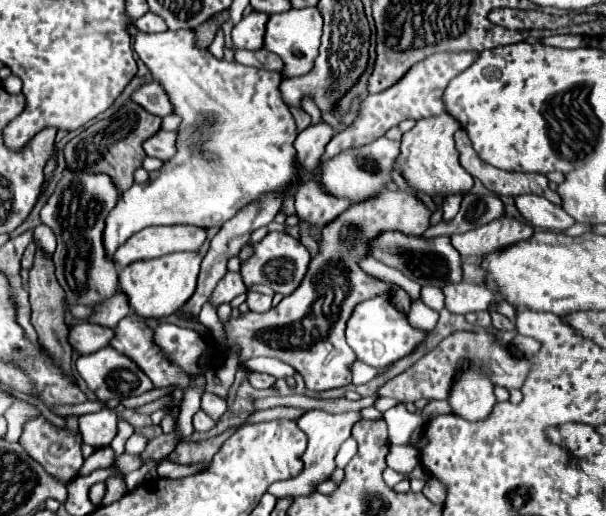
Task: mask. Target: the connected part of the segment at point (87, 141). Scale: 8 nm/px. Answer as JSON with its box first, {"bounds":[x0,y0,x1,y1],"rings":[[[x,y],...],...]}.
{"bounds":[64,100,162,194],"rings":[[[128,100],[108,120],[94,122],[90,128],[82,130],[64,146],[66,170],[88,172],[88,174],[108,174],[116,190],[124,194],[124,190],[128,190],[134,184],[134,172],[142,166],[142,160],[146,158],[142,148],[144,140],[152,138],[152,134],[156,134],[160,126],[162,126],[162,118],[146,112],[140,104]]]}

